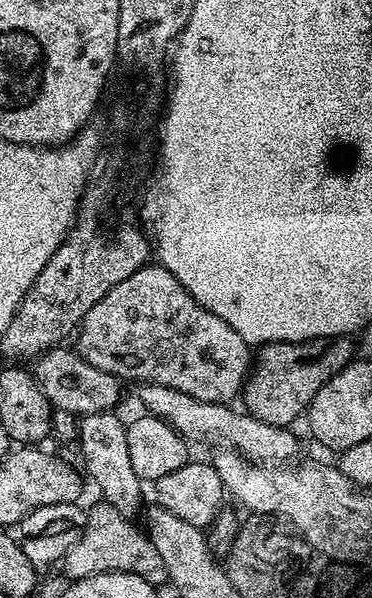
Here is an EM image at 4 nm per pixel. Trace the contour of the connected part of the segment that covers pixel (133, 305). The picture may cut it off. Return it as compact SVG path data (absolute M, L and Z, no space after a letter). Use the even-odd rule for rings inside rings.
M146 263L141 266L139 271L135 271L135 275L131 275L127 279L123 279L123 283L115 283L115 287L111 287L111 291L107 291L107 295L103 295L103 299L99 299L97 303L89 311L87 311L81 324L75 330L75 338L77 337L77 345L75 351L83 359L87 359L87 363L91 363L91 367L99 367L99 371L107 371L108 373L130 373L137 380L137 383L148 383L150 385L162 385L163 387L175 387L179 391L183 391L187 395L191 395L200 401L216 401L218 403L232 402L232 397L242 392L247 376L247 370L251 365L251 347L243 339L243 335L239 335L239 331L235 331L235 327L231 327L227 323L223 323L223 319L219 319L219 315L215 315L211 311L207 311L207 307L203 307L189 294L183 287L183 283L179 283L179 279L175 279L175 275L171 275L171 271L167 271L164 265L160 263Z

